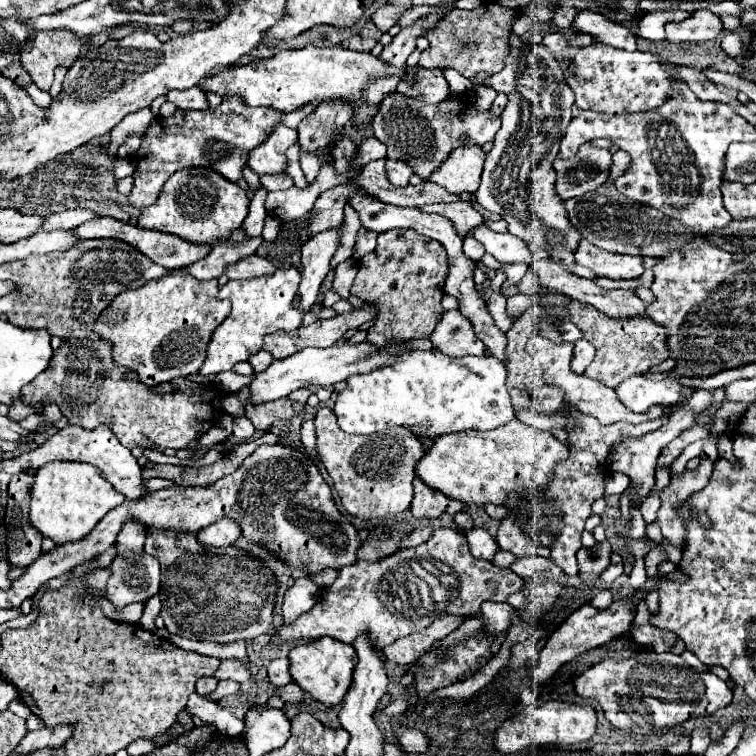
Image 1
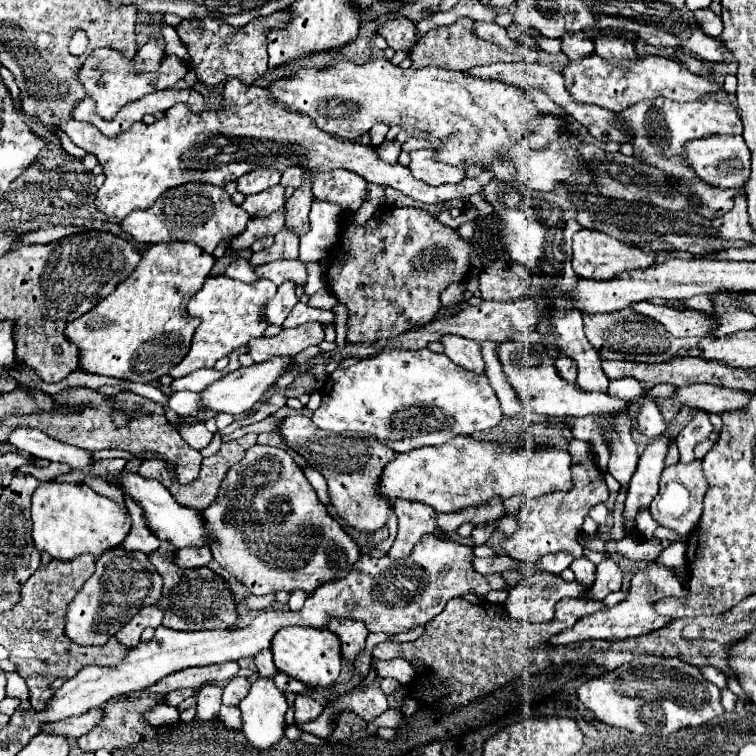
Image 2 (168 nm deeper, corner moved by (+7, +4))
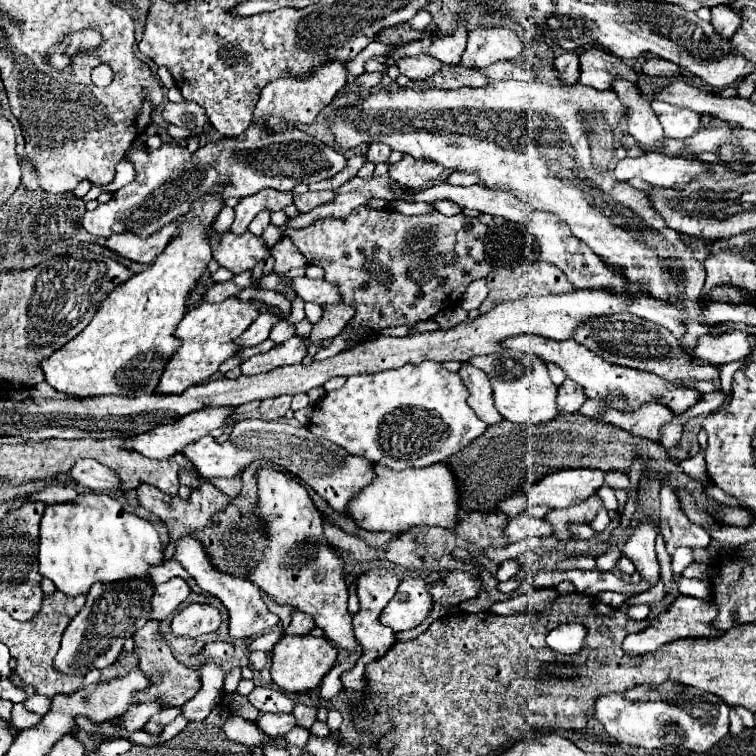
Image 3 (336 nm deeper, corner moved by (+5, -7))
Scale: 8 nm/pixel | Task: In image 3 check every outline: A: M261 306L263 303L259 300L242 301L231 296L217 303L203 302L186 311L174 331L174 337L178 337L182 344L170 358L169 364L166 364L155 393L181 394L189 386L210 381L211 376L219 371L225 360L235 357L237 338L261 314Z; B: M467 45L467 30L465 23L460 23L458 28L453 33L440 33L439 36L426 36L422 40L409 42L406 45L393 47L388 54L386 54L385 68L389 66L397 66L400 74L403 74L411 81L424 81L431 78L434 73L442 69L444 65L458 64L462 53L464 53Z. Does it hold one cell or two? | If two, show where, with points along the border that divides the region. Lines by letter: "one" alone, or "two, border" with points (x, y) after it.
A: one
B: two, border (396, 64), (401, 57), (420, 53), (434, 57), (444, 64)

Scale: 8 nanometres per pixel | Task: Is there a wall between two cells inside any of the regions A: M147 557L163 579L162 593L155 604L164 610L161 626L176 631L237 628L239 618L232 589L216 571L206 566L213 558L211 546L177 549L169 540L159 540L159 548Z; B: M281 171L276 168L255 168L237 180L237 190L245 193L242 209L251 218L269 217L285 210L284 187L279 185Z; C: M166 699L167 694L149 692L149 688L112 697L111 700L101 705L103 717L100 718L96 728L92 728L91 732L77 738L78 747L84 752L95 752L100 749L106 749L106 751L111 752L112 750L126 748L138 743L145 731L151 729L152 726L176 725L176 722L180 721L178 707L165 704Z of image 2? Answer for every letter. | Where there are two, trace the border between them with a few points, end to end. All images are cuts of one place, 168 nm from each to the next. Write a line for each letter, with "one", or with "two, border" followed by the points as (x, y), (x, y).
A: two, border (177, 549), (175, 552), (175, 562), (179, 567), (205, 566)
B: two, border (278, 185), (263, 188), (246, 196)
C: two, border (164, 704), (156, 705), (144, 715), (152, 725)

